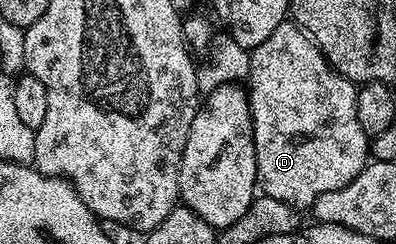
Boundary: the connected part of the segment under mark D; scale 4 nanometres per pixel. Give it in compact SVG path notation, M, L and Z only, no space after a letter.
M285 21L269 33L261 45L257 45L251 52L251 73L249 76L249 98L251 101L251 116L253 117L253 137L255 138L255 152L257 153L257 173L259 174L258 186L262 194L276 198L277 201L287 202L289 206L296 209L310 208L321 197L321 193L333 193L333 189L341 189L357 177L369 162L369 137L362 131L361 123L357 117L357 87L351 80L343 75L338 75L329 65L329 61L321 53L321 49L310 37L304 33L294 21Z

